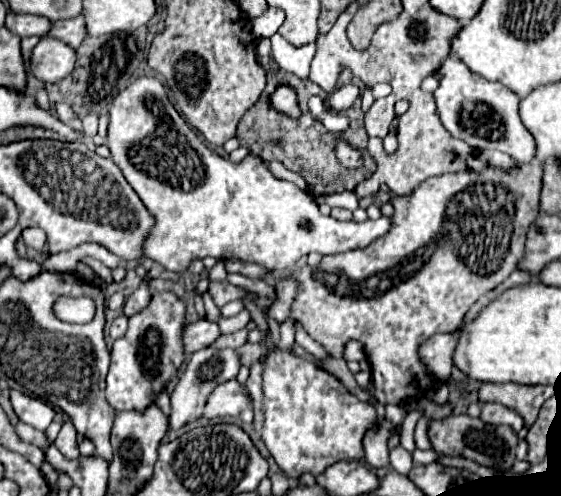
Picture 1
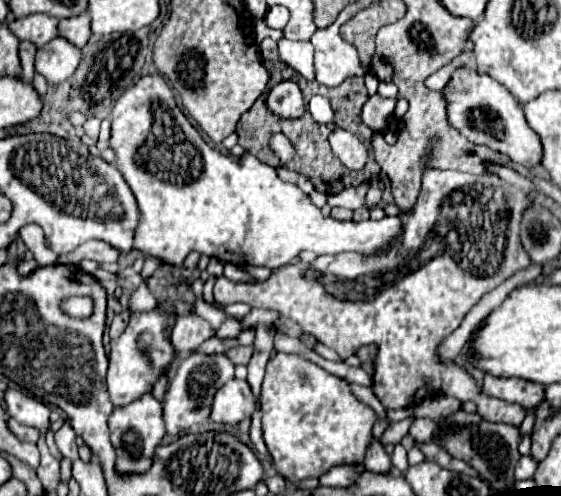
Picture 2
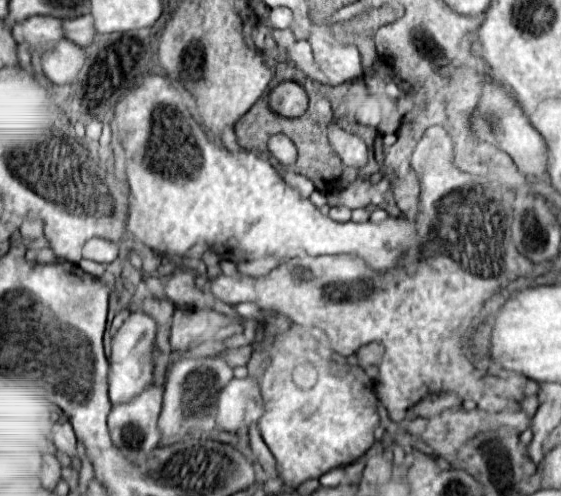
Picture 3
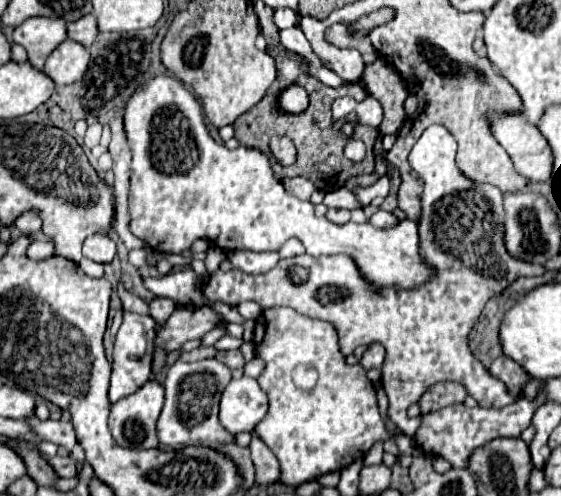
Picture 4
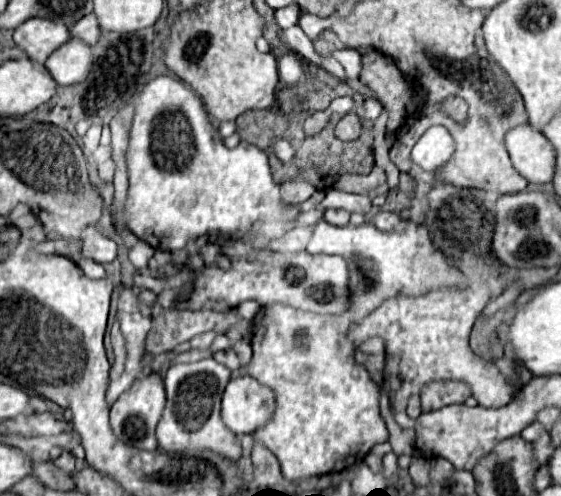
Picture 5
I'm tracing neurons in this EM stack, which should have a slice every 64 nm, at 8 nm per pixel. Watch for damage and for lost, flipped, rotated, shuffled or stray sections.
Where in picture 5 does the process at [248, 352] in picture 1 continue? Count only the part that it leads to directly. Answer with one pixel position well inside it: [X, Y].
[227, 358]

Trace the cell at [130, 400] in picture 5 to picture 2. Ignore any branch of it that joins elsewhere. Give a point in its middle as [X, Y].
[135, 430]

